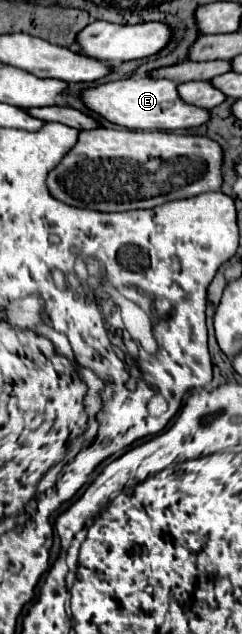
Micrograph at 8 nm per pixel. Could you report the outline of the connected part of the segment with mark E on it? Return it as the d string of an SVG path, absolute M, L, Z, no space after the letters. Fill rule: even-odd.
M126 78L96 88L84 90L84 104L106 120L134 130L188 130L208 122L210 110L200 110L198 106L188 106L176 90L176 84L166 78Z

